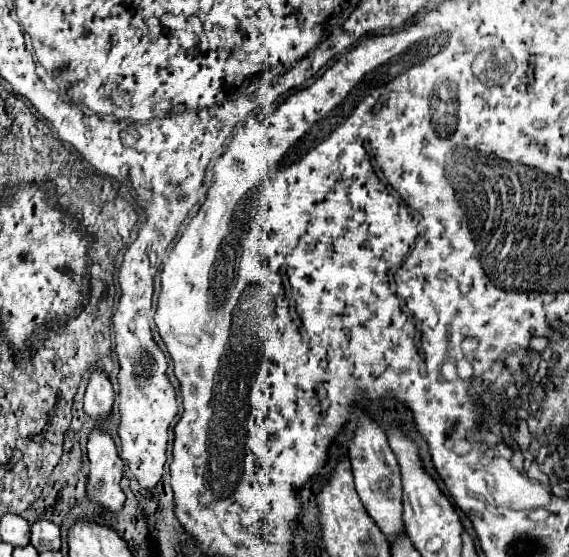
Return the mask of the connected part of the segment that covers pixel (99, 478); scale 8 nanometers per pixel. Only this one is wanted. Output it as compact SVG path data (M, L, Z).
M100 425L88 433L88 459L88 497L108 507L110 511L118 511L124 503L124 493L120 489L120 479L124 477L124 461L118 455L114 439Z

